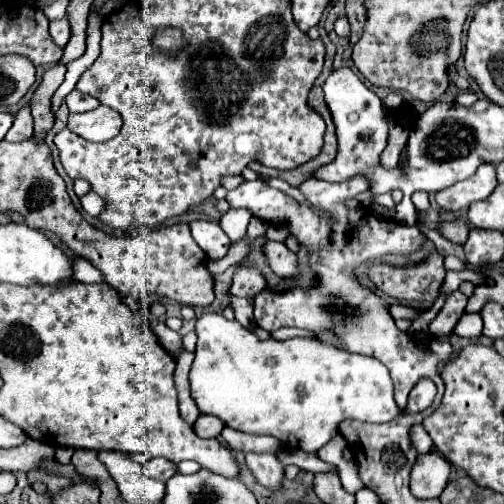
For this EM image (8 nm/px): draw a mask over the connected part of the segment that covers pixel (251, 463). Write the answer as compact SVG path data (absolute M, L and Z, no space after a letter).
M246 454L246 464L252 470L258 484L264 488L278 492L284 478L284 466L276 460L274 454Z

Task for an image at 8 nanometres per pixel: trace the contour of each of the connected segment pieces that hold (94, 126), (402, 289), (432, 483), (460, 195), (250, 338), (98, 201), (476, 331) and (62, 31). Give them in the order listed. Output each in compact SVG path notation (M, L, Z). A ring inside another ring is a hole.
M98 106L96 112L68 116L68 128L90 142L106 142L120 132L122 118L108 106Z
M430 254L416 266L370 266L366 272L376 288L398 300L434 302L444 284L444 256Z
M438 452L420 454L410 474L410 490L416 498L438 498L450 478L450 462Z
M482 164L474 176L436 192L436 202L442 210L462 210L472 202L486 200L496 188L496 172L492 164Z
M202 314L196 320L196 334L198 342L194 352L196 358L190 368L190 396L202 414L218 416L234 430L268 434L278 438L280 444L304 452L318 452L338 434L338 424L346 418L356 418L362 422L388 422L400 414L392 398L388 368L376 358L346 352L332 344L320 342L318 338L290 338L284 342L274 338L260 340L254 332L242 328L236 320L226 320L222 314Z
M90 192L82 198L82 206L90 216L100 216L100 212L106 210L106 200L100 198L96 192Z
M464 312L464 316L458 320L458 326L454 326L452 334L462 338L478 338L482 334L482 316Z
M60 18L60 20L52 20L50 22L50 36L58 46L66 46L66 42L70 40L70 26L68 26L68 18Z

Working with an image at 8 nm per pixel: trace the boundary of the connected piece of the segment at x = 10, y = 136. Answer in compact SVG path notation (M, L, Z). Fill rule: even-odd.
M22 108L18 114L16 114L16 120L12 124L12 128L8 130L6 138L8 142L22 142L22 140L28 140L32 136L32 116L30 116L30 108Z

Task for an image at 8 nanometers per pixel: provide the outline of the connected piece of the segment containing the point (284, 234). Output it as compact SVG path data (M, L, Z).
M270 225L265 237L270 240L284 243L289 234L290 232L286 227Z

